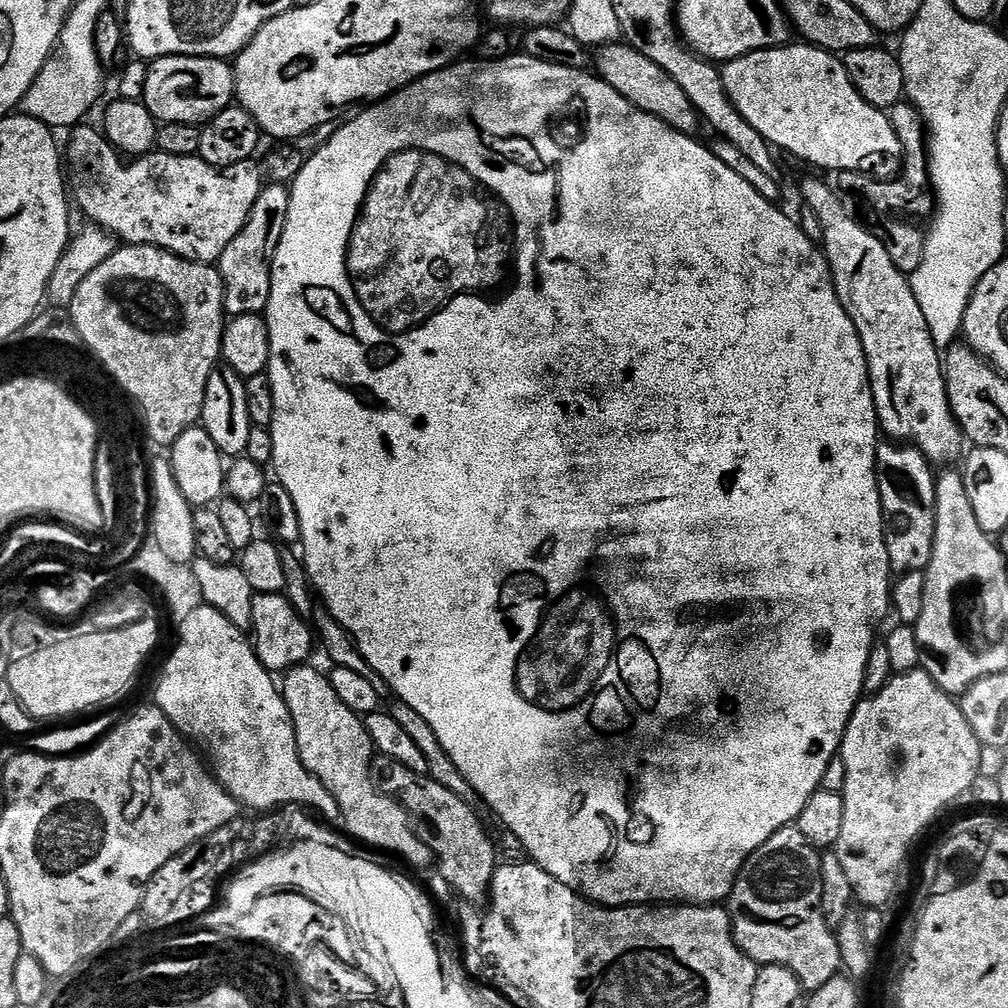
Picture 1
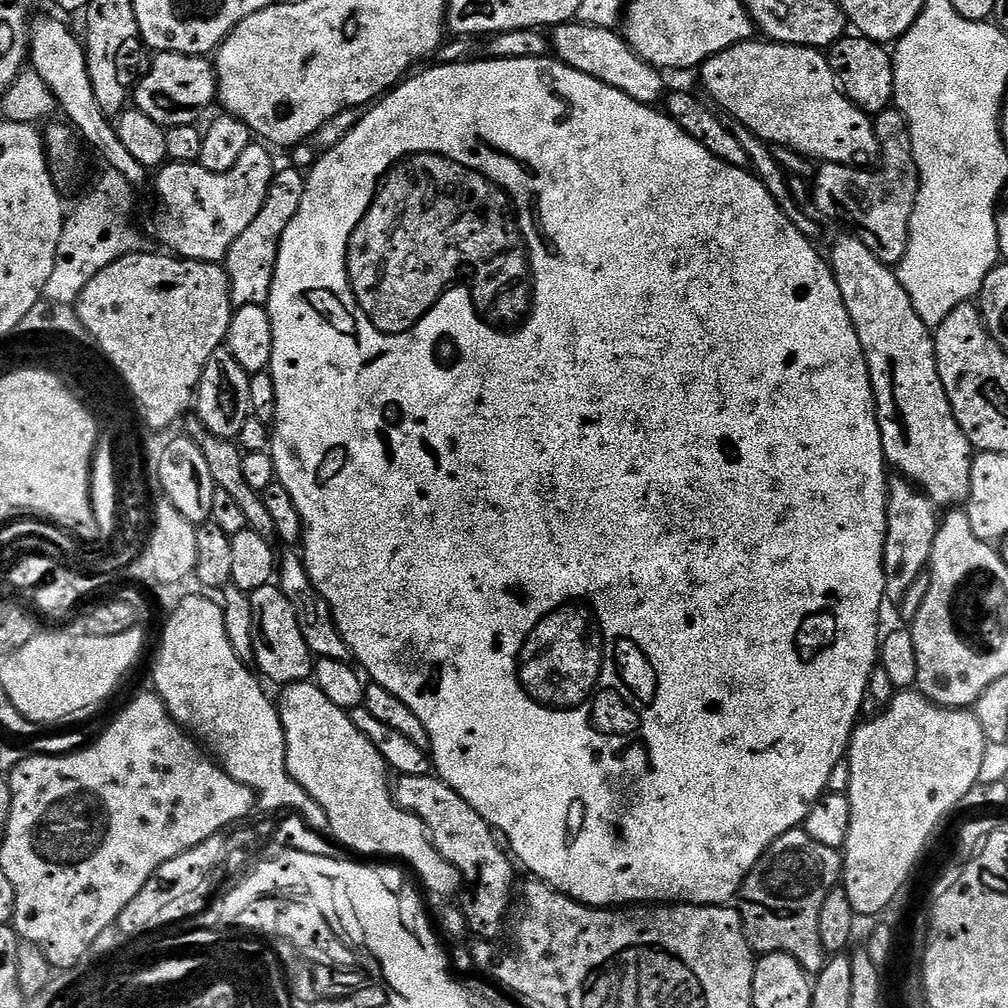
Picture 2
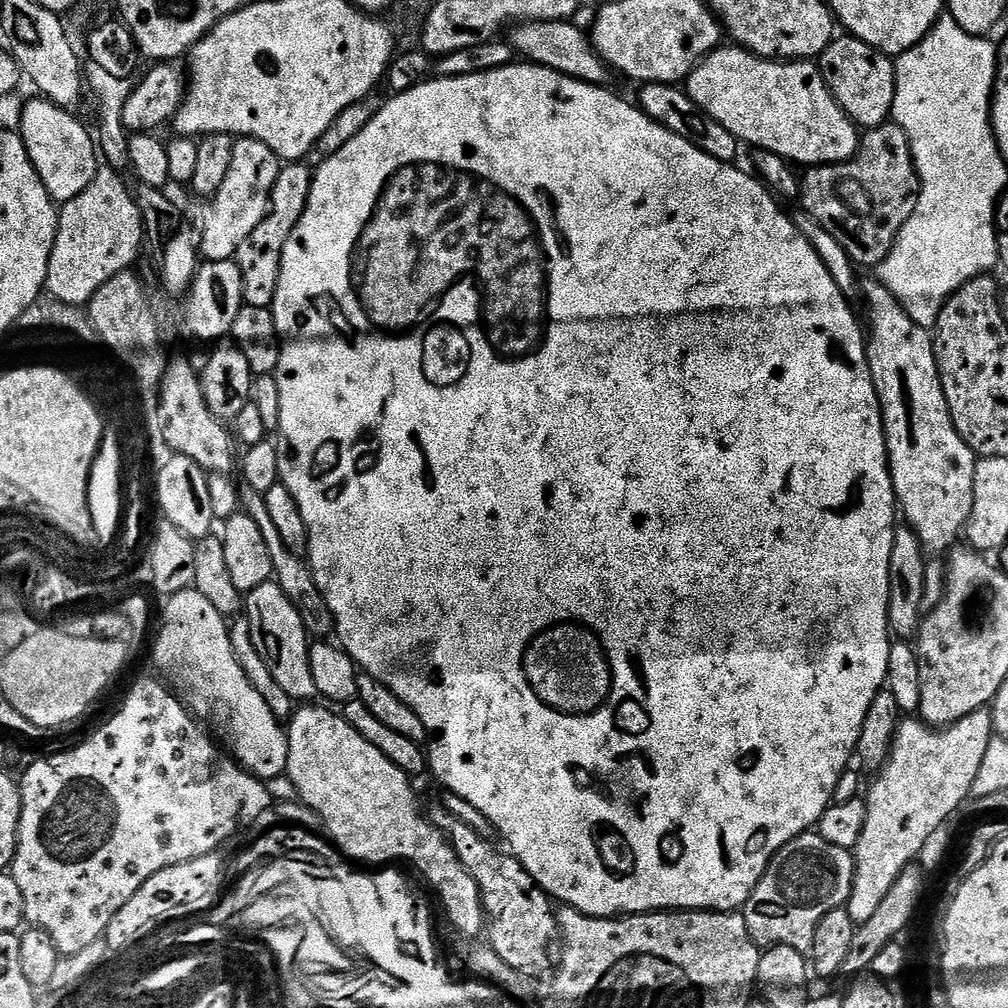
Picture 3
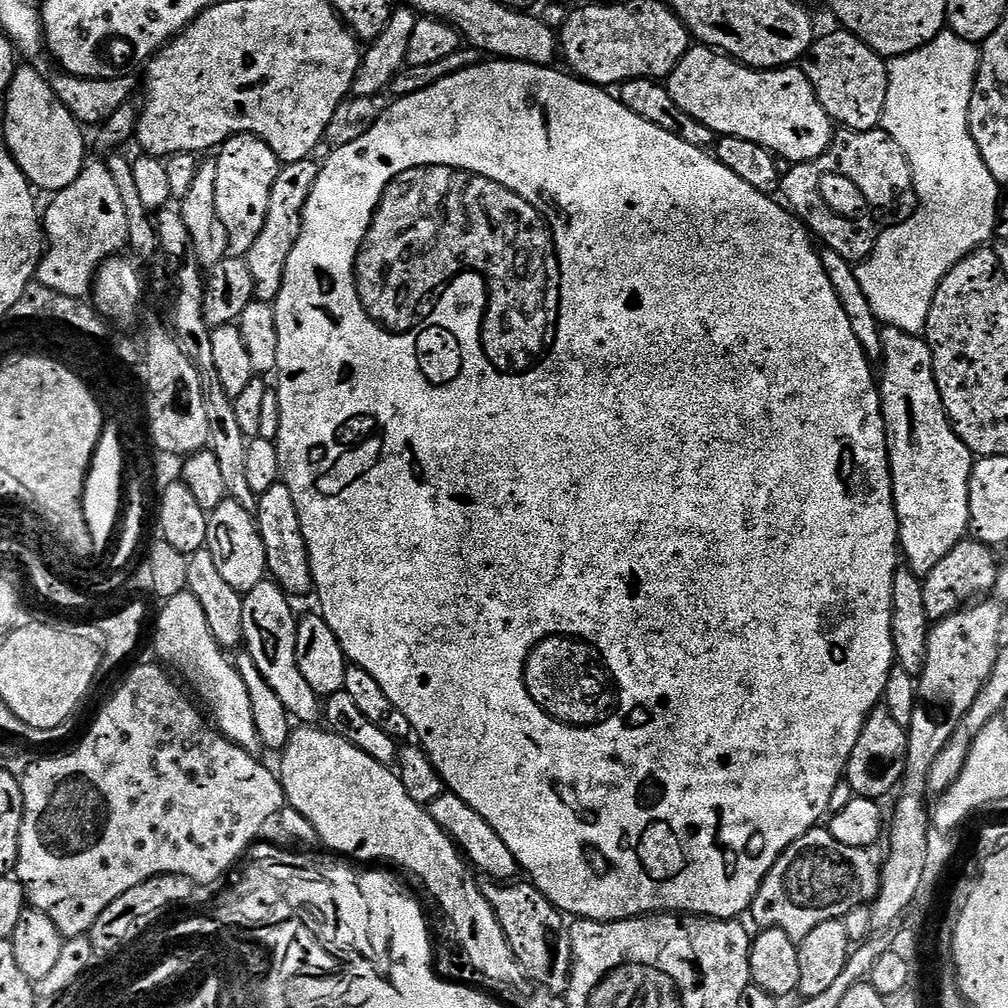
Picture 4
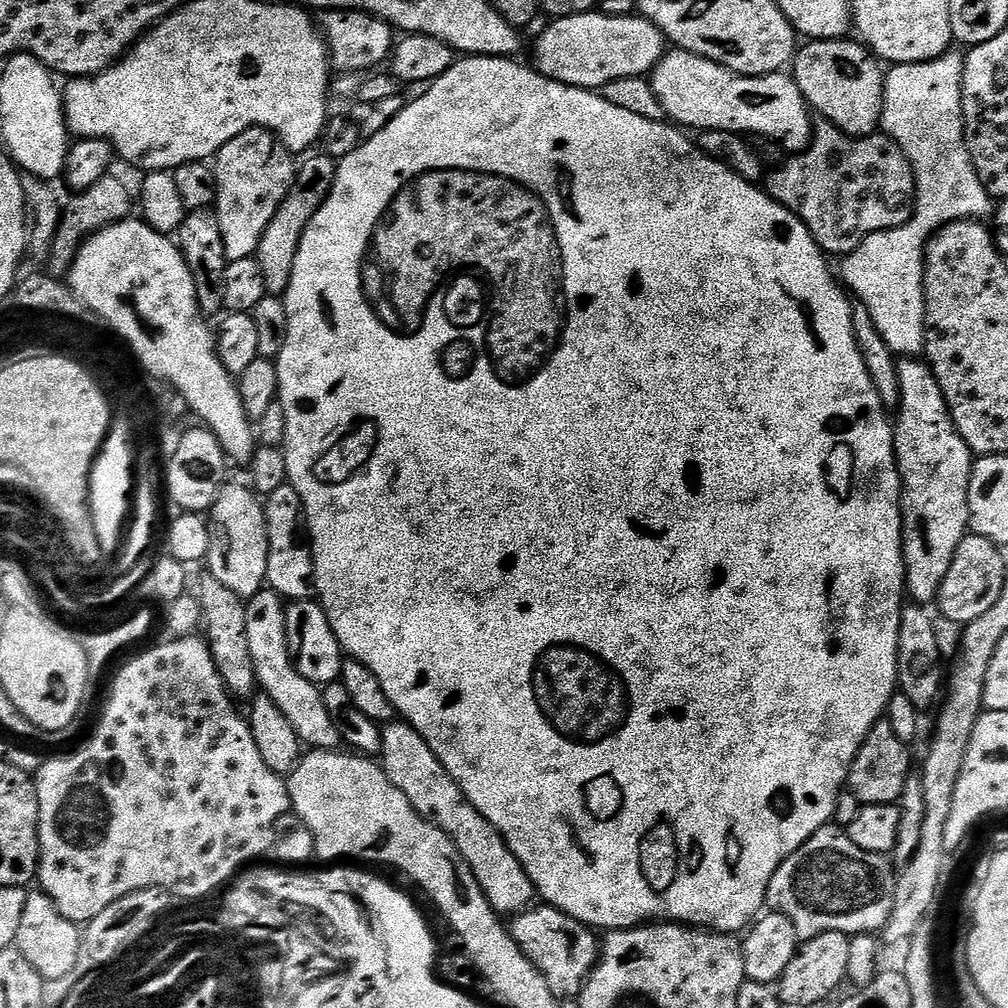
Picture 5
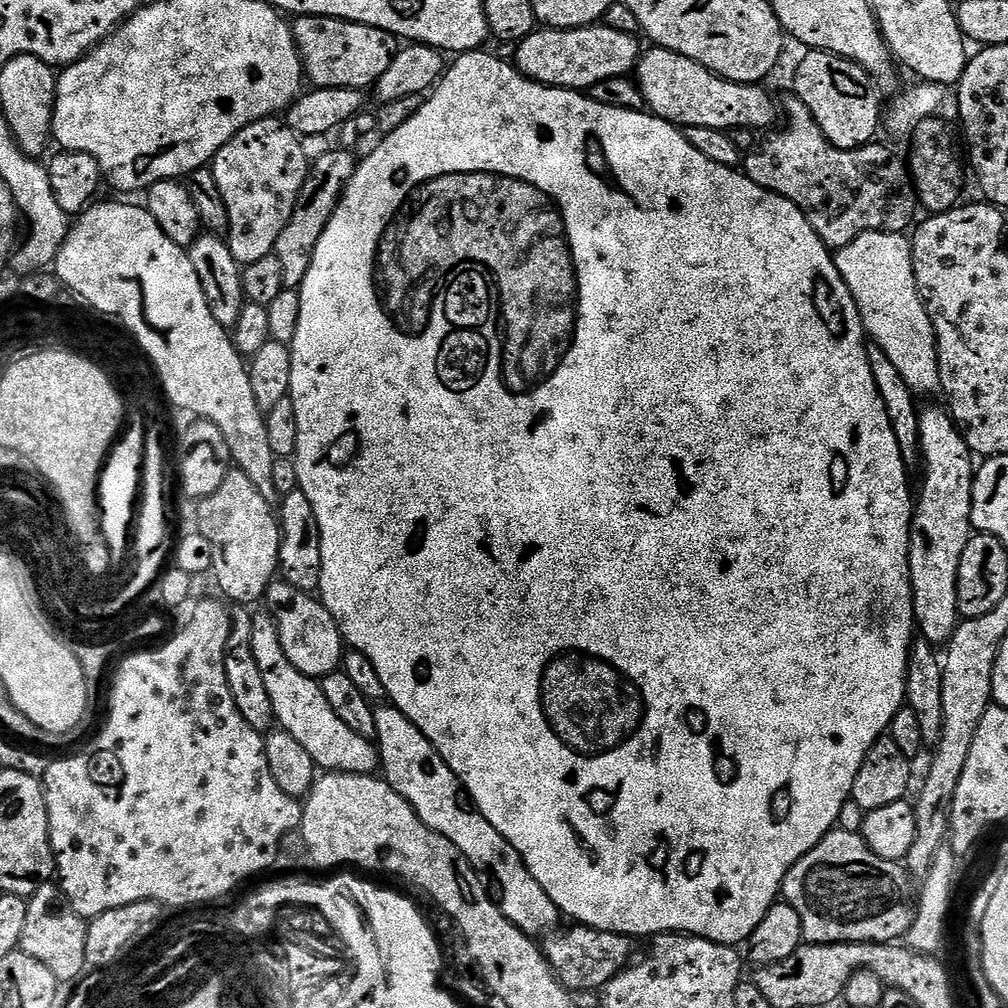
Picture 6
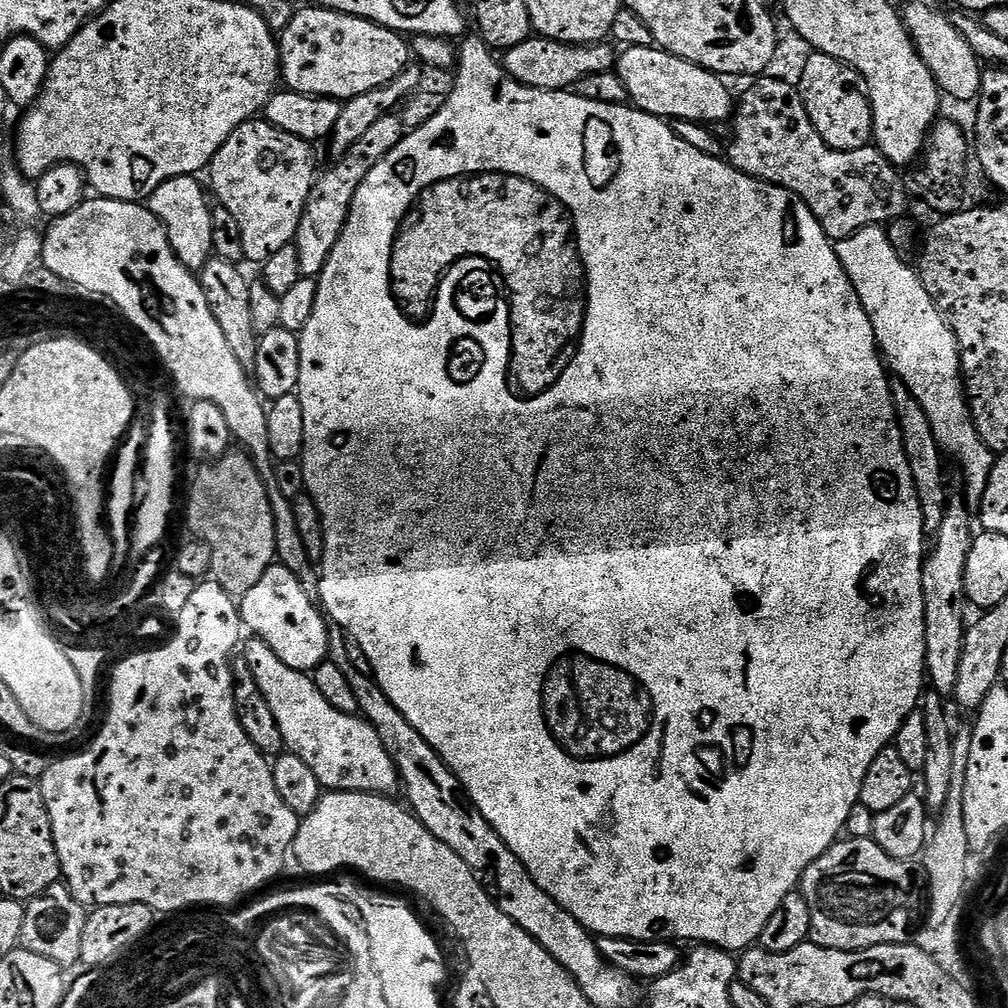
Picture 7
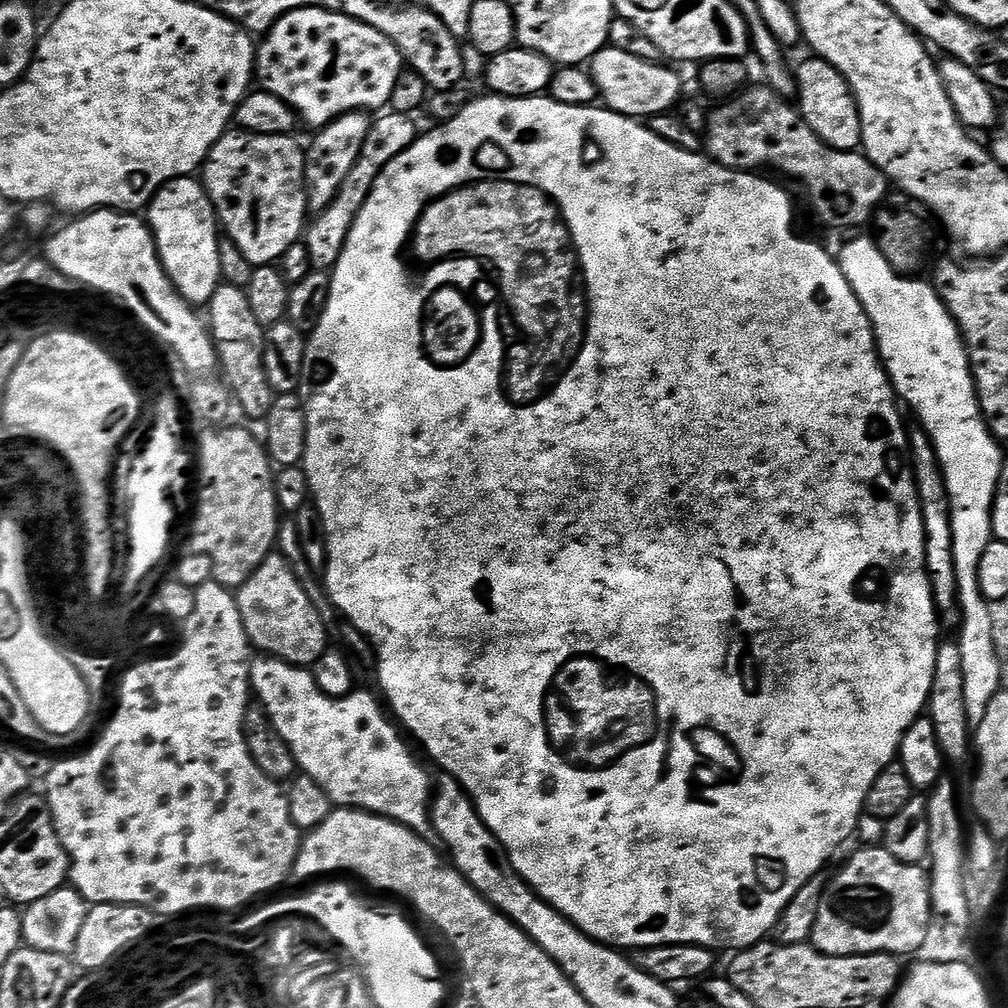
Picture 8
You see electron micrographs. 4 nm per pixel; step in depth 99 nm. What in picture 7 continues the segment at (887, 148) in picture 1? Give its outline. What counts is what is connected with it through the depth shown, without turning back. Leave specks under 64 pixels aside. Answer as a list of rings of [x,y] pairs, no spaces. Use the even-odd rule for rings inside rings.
[[[655,46],[625,47],[621,52],[624,53],[621,56],[619,53],[614,71],[628,95],[628,100],[640,111],[648,112],[652,116],[671,118],[673,121],[727,121],[731,117],[734,111],[734,96],[732,100],[727,86],[724,85],[727,83],[717,73],[707,72],[706,69]]]

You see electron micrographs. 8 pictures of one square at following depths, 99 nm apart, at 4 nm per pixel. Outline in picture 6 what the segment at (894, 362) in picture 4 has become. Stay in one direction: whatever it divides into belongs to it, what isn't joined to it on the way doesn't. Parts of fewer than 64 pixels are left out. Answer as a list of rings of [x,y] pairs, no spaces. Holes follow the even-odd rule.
[[[943,407],[923,409],[920,412],[920,454],[924,468],[924,485],[918,488],[918,499],[912,513],[912,541],[910,542],[910,578],[912,579],[912,607],[918,632],[933,646],[947,645],[958,625],[958,566],[962,550],[974,535],[972,527],[972,478],[974,453],[964,441],[964,433]]]

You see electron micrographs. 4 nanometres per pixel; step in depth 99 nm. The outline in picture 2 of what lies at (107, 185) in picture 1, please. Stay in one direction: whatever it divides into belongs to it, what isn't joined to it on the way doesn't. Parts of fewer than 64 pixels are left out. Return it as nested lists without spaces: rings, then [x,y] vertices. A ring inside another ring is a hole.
[[[260,142],[246,146],[242,158],[238,158],[228,172],[211,172],[198,162],[168,162],[159,169],[160,200],[164,203],[160,240],[169,253],[207,264],[227,261],[230,246],[234,246],[238,234],[258,218],[258,210],[262,210],[262,202],[266,202],[266,190],[270,190],[272,177],[278,171],[267,150]]]

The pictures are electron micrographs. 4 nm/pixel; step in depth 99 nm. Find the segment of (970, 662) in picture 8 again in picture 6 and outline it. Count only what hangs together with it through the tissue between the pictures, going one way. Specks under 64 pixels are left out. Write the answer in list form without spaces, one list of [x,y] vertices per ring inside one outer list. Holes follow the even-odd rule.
[[[867,232],[854,242],[850,242],[845,248],[835,253],[836,268],[840,271],[840,277],[846,282],[850,294],[856,299],[856,305],[860,316],[864,320],[864,326],[869,337],[874,339],[875,347],[880,348],[894,362],[898,374],[906,382],[906,386],[913,393],[941,391],[940,371],[936,361],[936,331],[932,320],[928,316],[928,309],[922,303],[920,291],[916,285],[916,265],[912,251],[912,241],[907,235],[894,232]]]

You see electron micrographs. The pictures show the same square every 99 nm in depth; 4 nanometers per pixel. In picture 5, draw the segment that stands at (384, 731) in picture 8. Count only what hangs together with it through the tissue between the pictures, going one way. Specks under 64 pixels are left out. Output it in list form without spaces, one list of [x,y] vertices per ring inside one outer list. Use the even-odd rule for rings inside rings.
[[[271,590],[261,592],[247,601],[246,634],[250,642],[250,658],[254,662],[256,683],[263,695],[269,696],[286,714],[290,726],[298,734],[298,738],[312,750],[336,750],[342,741],[338,734],[338,726],[330,722],[330,714],[326,714],[324,693],[317,685],[311,684],[302,674],[298,674],[292,652],[288,649],[288,627],[286,626],[285,601],[278,593]]]

